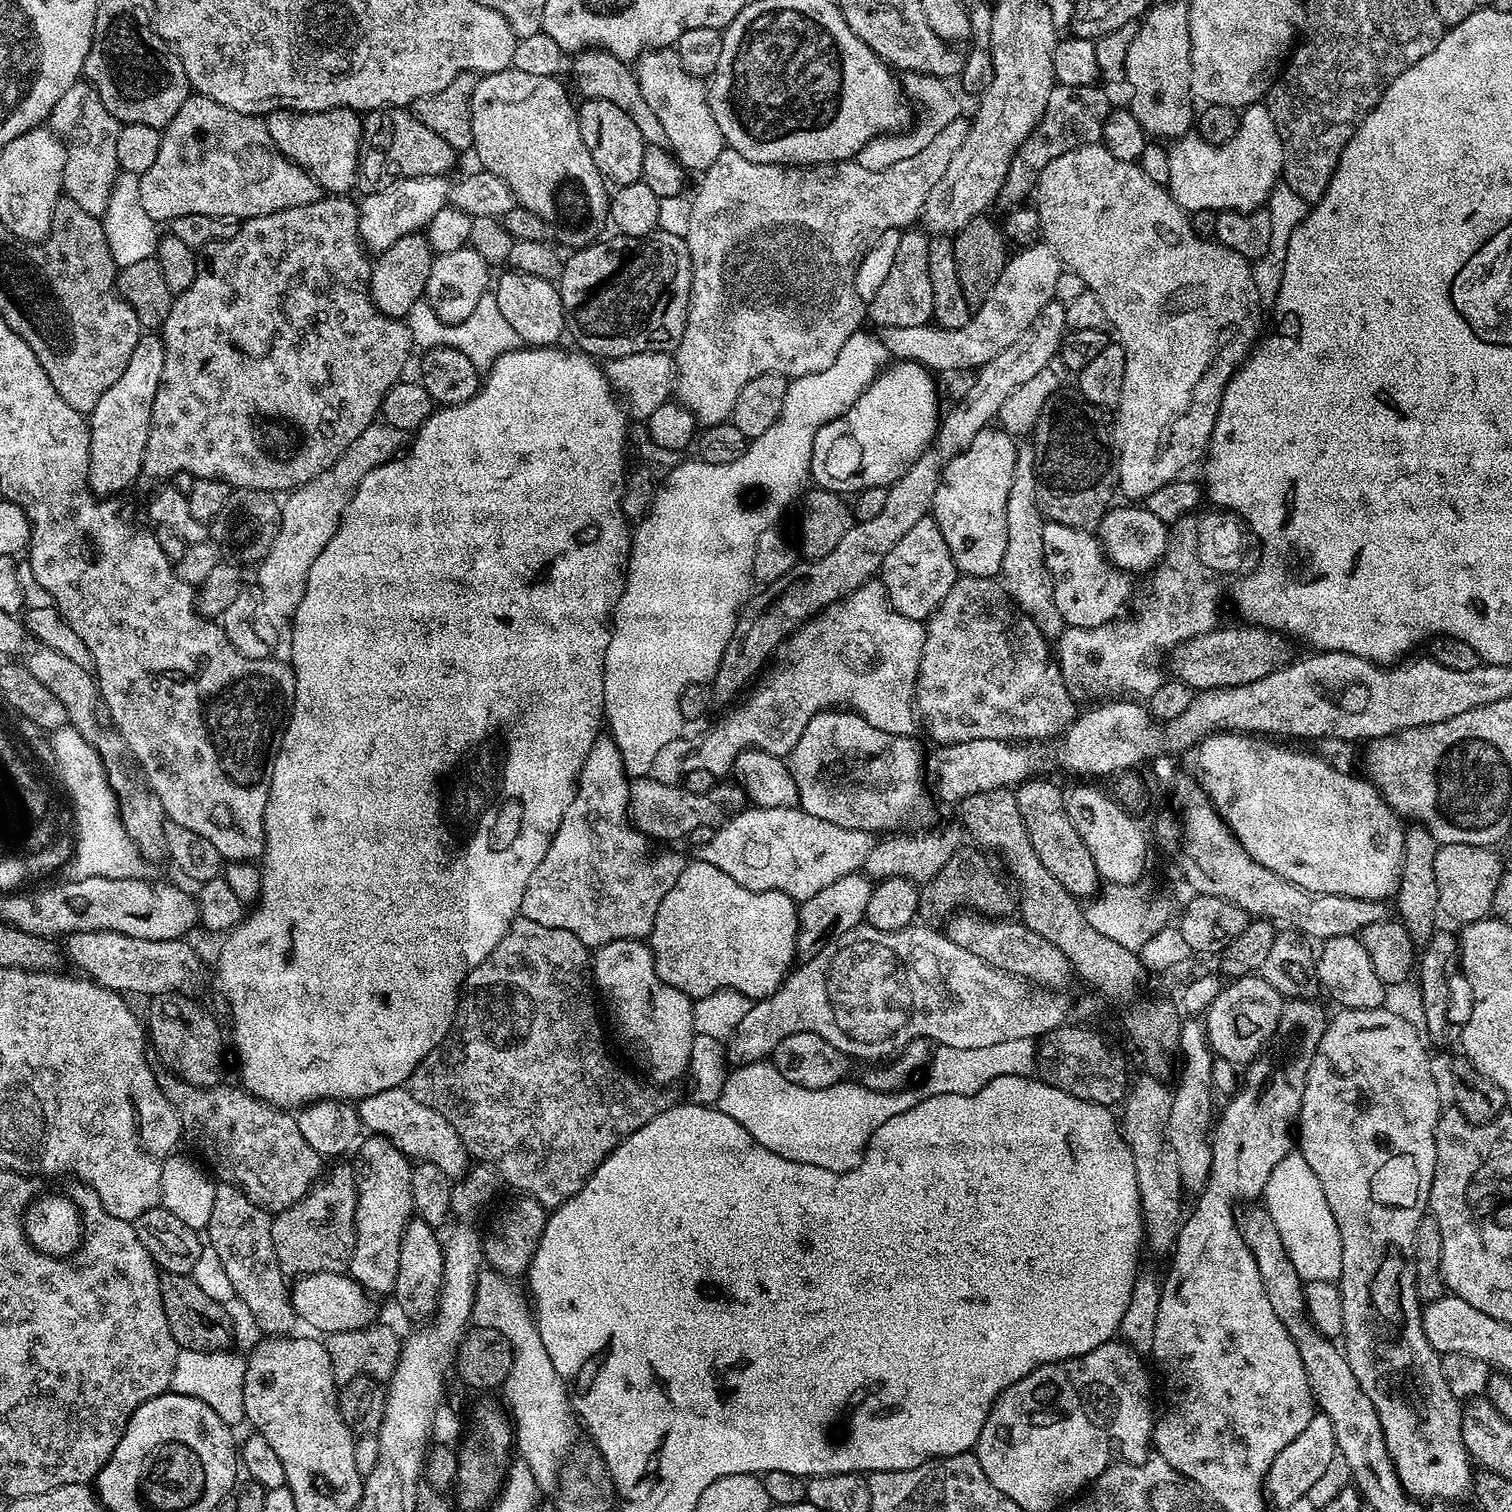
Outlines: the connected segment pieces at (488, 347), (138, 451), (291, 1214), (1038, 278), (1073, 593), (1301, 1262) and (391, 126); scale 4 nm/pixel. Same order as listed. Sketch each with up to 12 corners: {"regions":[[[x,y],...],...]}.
{"regions":[[[495,295],[465,325],[443,324],[427,299],[406,323],[417,349],[453,348],[481,370],[520,341]],[[140,335],[87,417],[88,484],[141,479],[164,341]],[[340,1164],[272,1216],[285,1277],[347,1265],[356,1173]],[[1049,244],[1021,247],[958,330],[883,329],[893,361],[979,370],[1057,299]],[[1044,525],[1054,606],[1069,628],[1113,623],[1133,577],[1088,528]],[[1299,1150],[1262,1203],[1300,1279],[1339,1281],[1342,1238]],[[409,109],[361,121],[357,185],[449,175],[458,156]]]}

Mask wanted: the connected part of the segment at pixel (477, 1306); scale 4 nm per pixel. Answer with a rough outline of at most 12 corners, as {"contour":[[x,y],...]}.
{"contour":[[477,1276],[471,1323],[510,1342],[514,1448],[542,1490],[577,1428],[529,1297]]}

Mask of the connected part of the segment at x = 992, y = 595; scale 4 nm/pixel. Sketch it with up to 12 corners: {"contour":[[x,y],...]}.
{"contour":[[993,577],[935,614],[916,711],[937,745],[1076,720],[1049,641]]}

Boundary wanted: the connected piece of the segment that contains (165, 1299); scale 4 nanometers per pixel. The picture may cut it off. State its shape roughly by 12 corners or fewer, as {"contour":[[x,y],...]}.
{"contour":[[191,1275],[160,1278],[180,1350],[222,1352],[232,1316]]}

